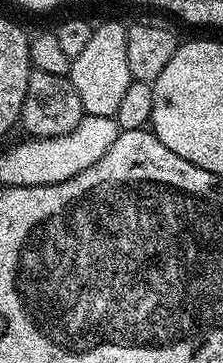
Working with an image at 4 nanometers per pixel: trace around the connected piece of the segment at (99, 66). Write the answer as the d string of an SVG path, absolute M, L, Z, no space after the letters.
M106 21L103 25L95 24L92 39L88 39L84 51L80 51L80 55L76 55L71 60L68 76L72 87L76 87L76 95L80 95L83 114L104 115L105 117L114 117L117 114L124 91L128 91L132 80L128 71L128 35L126 31L127 26L121 25L118 21Z

